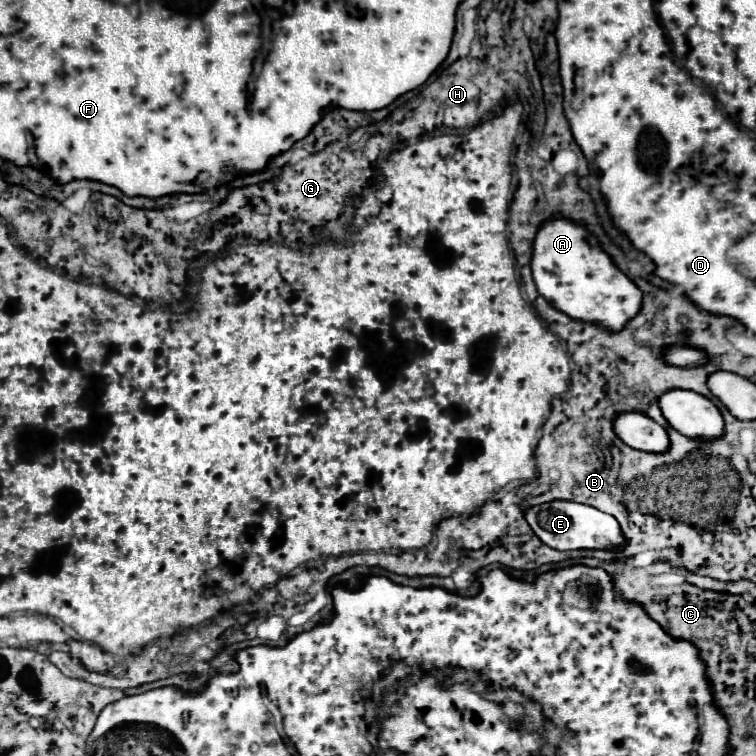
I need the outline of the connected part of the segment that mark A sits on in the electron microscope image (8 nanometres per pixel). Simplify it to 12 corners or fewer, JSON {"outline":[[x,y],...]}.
{"outline":[[556,217],[534,241],[538,293],[612,333],[642,291],[588,227]]}

